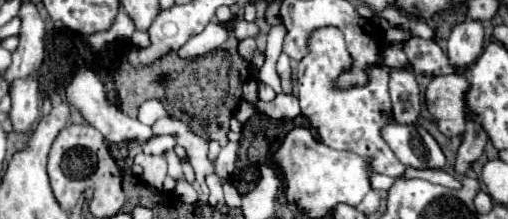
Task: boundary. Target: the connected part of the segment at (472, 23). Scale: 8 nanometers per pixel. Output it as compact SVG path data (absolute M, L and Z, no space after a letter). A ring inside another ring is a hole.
M465 20L455 24L447 42L447 56L451 64L455 64L459 70L465 70L483 52L483 40L485 28L479 20Z

